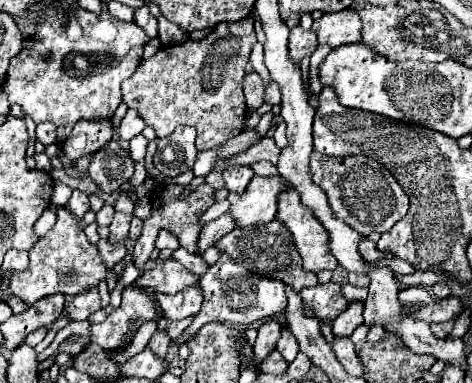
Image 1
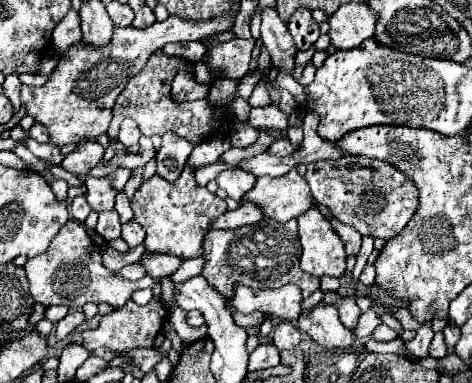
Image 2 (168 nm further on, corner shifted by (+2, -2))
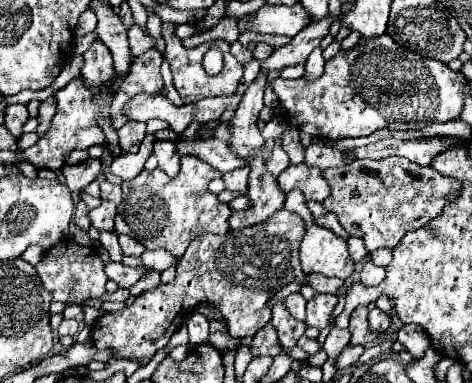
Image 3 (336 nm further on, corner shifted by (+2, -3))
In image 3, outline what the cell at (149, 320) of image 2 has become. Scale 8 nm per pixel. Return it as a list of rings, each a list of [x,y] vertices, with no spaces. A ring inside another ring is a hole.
[[[280,209],[270,219],[244,229],[196,237],[178,261],[176,279],[172,283],[160,283],[156,289],[138,295],[130,307],[104,313],[94,321],[90,333],[94,347],[100,351],[110,349],[116,359],[138,361],[140,367],[144,367],[156,351],[168,345],[172,333],[186,323],[202,301],[210,301],[222,311],[230,323],[232,337],[252,337],[270,321],[270,297],[292,281],[306,283],[298,261],[304,233],[302,217]]]

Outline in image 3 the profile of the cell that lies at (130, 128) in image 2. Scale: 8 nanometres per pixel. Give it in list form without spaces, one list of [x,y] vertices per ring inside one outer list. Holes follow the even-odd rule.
[[[128,121],[124,127],[118,129],[120,135],[120,147],[126,153],[138,153],[138,147],[146,135],[146,123]]]

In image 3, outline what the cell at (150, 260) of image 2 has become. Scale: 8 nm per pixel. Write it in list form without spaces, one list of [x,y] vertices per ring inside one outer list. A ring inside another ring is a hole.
[[[108,263],[104,267],[104,271],[106,271],[108,279],[118,283],[120,289],[130,289],[144,275],[144,271],[148,271],[148,269],[132,269],[132,267],[126,267],[122,263]]]

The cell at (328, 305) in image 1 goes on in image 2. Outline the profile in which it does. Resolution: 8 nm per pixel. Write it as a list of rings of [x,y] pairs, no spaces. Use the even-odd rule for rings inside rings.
[[[324,292],[322,302],[324,304],[334,304],[338,308],[340,320],[342,320],[344,326],[348,326],[350,330],[356,326],[356,320],[360,316],[360,308],[356,306],[352,296],[340,296],[338,292]]]

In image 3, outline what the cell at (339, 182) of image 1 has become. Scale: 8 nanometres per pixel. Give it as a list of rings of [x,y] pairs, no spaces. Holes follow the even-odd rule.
[[[386,157],[386,159],[380,159],[380,161],[356,159],[350,165],[326,169],[324,177],[328,179],[328,183],[332,187],[332,193],[324,201],[324,207],[338,217],[340,225],[350,235],[360,237],[364,241],[368,253],[382,249],[382,247],[394,249],[408,231],[416,231],[416,229],[424,227],[428,221],[432,221],[434,217],[438,217],[442,213],[442,209],[446,207],[446,201],[454,201],[454,199],[446,197],[450,177],[440,175],[432,167],[420,167],[416,163],[410,163],[404,157]]]

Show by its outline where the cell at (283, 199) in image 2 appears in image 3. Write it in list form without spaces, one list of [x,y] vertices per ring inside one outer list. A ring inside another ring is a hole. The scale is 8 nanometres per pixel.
[[[306,163],[290,165],[286,171],[280,173],[278,183],[282,191],[300,189],[306,195],[306,199],[314,201],[324,201],[330,195],[330,185],[322,177],[322,169],[314,169]]]

